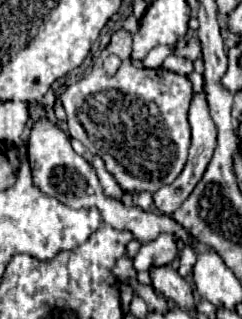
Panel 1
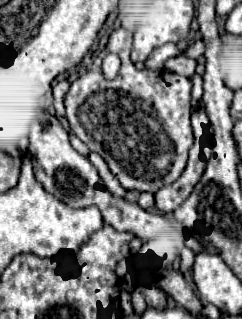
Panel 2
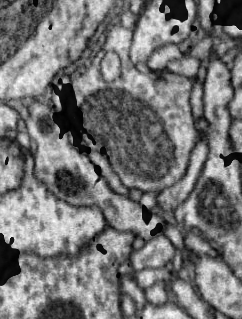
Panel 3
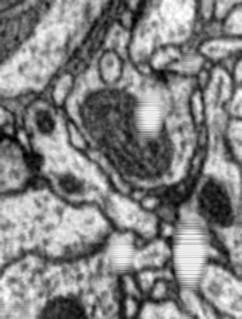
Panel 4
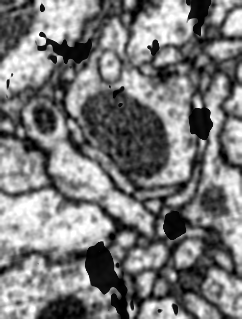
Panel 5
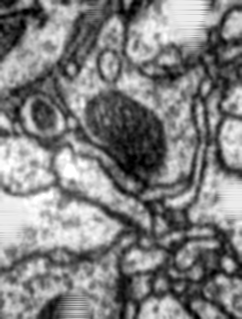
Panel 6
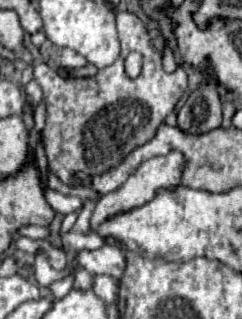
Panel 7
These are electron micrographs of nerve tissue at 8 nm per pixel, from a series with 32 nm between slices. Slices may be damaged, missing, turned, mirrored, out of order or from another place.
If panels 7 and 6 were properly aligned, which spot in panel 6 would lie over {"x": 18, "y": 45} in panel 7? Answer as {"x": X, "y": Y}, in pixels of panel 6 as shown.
{"x": 223, "y": 45}

